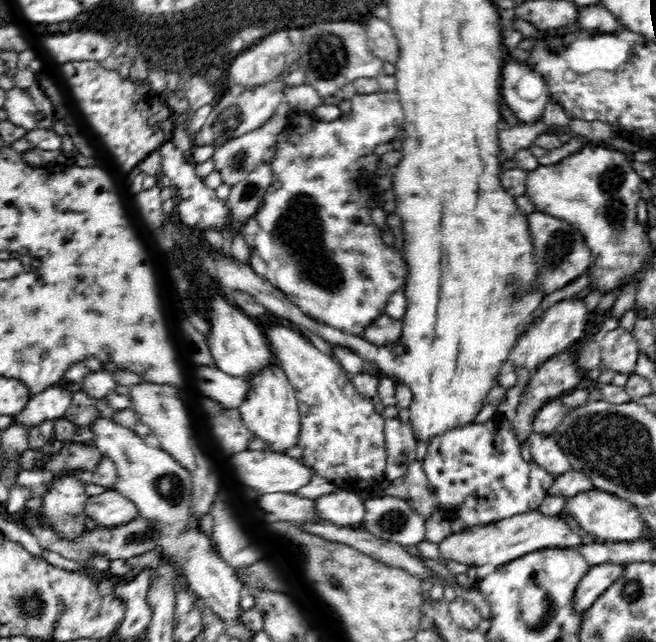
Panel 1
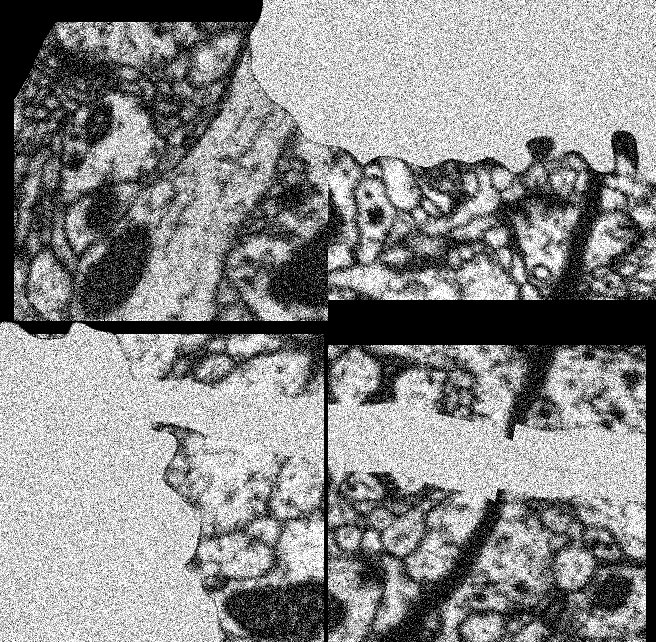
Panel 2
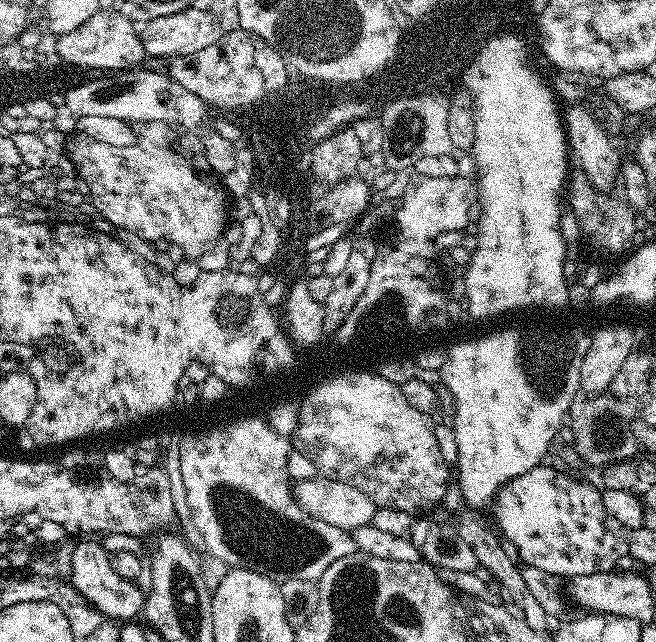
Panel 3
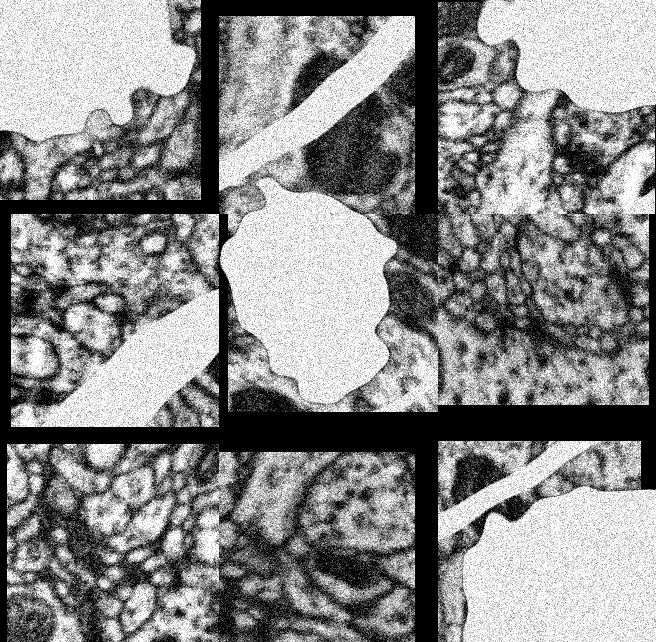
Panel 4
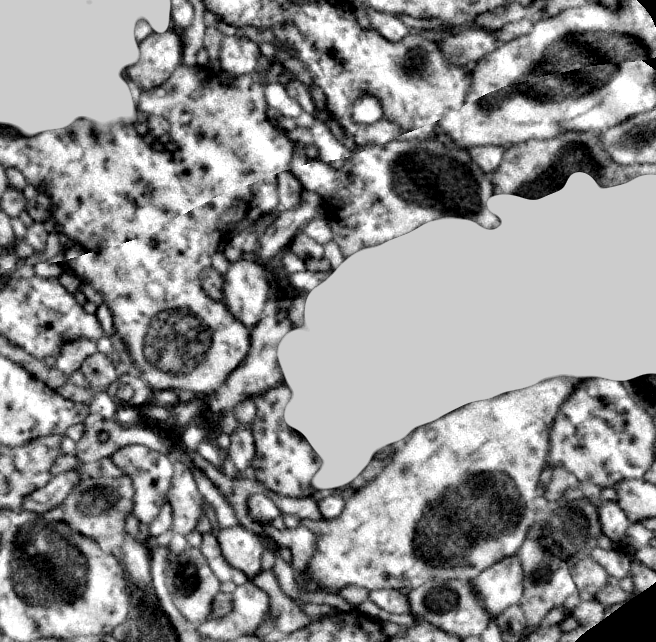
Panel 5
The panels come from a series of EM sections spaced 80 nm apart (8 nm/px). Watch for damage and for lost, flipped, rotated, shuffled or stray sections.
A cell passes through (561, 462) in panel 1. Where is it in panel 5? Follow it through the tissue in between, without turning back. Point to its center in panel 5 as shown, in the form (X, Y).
(640, 499)

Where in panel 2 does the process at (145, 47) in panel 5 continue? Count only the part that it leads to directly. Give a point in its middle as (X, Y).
(575, 565)

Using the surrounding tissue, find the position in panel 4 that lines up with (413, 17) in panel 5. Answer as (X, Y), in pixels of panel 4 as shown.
(113, 324)

